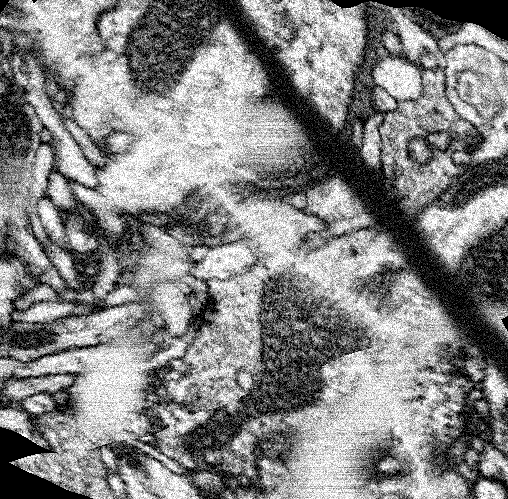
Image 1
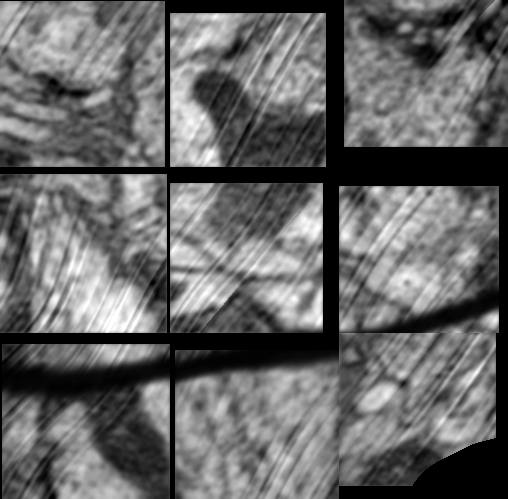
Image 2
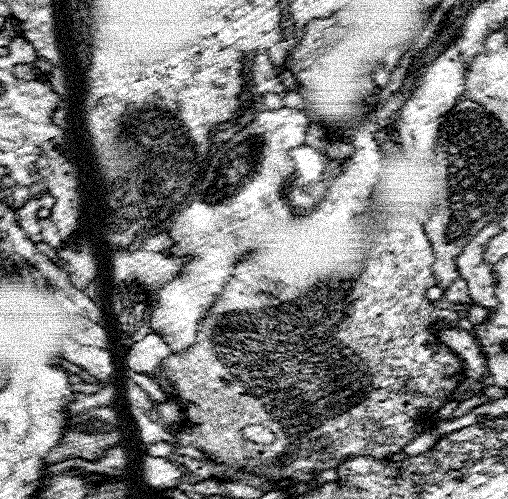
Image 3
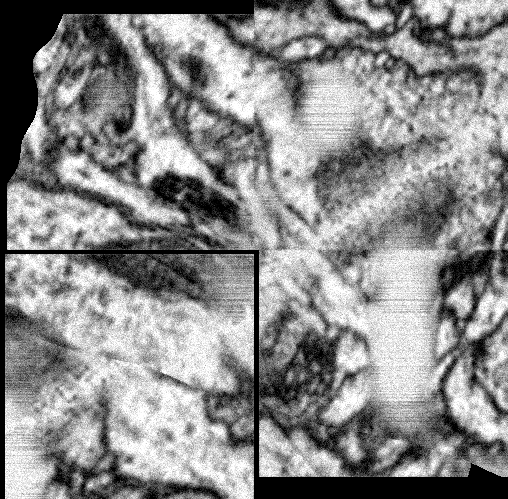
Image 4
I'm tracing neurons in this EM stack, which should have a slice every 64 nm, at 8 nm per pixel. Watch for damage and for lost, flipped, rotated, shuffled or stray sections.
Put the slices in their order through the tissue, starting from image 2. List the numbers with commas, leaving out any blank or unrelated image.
2, 1, 3, 4

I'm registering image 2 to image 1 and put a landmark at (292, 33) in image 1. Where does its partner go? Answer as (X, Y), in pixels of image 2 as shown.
(267, 468)

